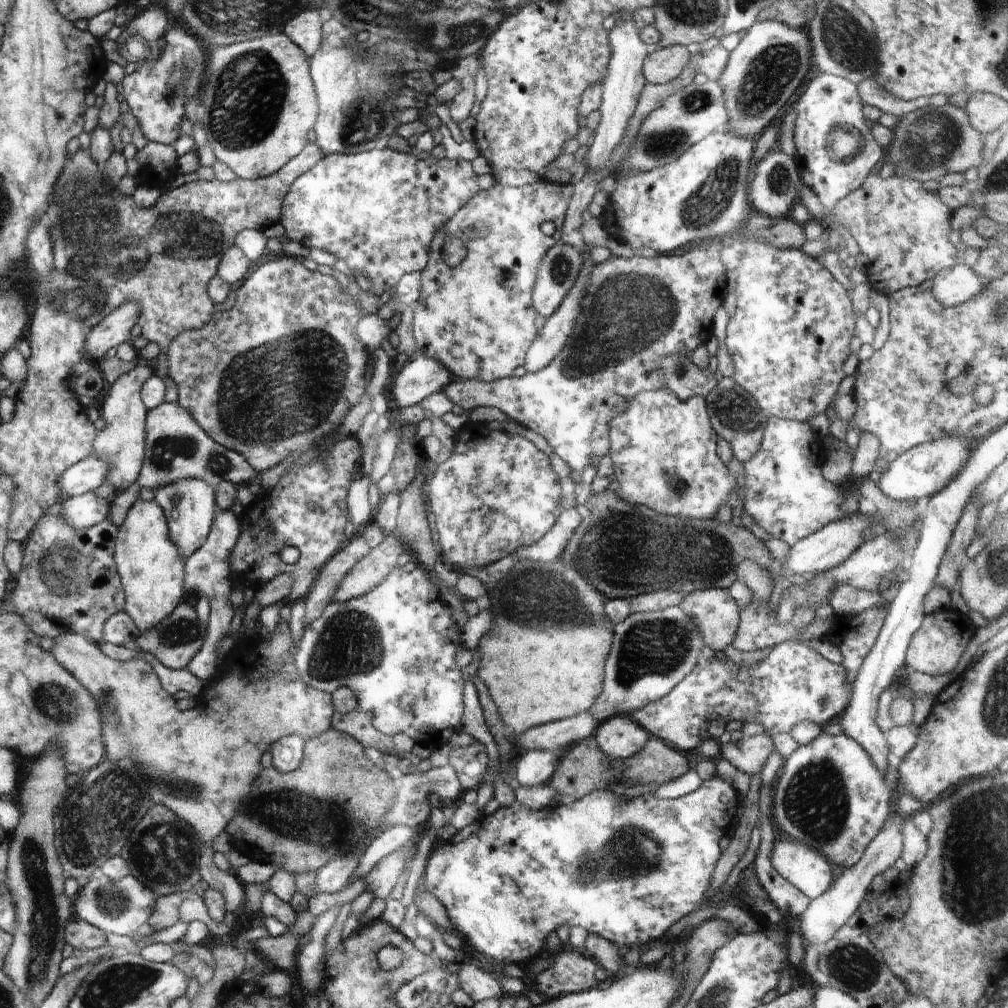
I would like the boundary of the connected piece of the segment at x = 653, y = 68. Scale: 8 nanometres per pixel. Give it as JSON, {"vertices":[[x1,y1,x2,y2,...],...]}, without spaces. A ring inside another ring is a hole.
{"vertices":[[672,45,648,52,642,66,642,74,648,85,666,84,684,70,690,61,692,51,690,47]]}

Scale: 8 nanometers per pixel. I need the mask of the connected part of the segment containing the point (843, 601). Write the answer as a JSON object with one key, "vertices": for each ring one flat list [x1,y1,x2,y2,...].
{"vertices":[[846,582,834,584,830,596,828,604,832,606,835,616,838,614,856,616,871,607,877,607,882,602,877,590,866,592,866,590,860,590]]}

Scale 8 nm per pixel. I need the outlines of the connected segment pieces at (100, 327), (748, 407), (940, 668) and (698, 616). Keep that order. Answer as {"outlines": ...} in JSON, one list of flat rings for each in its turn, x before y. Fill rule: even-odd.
{"outlines":[[[126,302,94,326,86,336,89,361,96,364,104,358,109,348,117,348,122,343,131,342,131,330,138,324,138,318,140,306,134,302]],[[722,378,705,397,708,416,716,434,730,443,733,457,742,462,754,458,762,442,763,434,769,417,751,394,740,388,733,378]],[[951,606,925,615,922,626,910,640,910,646,906,651,905,666,910,670,918,670,918,672,934,676,952,673,958,666,958,662,977,628,967,613,959,612]],[[728,589,696,590,685,595,679,605,696,622,704,645,724,651,728,644,732,644,740,613]]]}

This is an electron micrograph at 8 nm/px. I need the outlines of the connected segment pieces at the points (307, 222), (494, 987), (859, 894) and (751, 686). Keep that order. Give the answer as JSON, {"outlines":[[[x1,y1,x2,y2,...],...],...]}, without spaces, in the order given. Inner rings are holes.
{"outlines":[[[385,144,381,147,364,151,356,154,336,154,330,153,324,156,314,168,308,170,308,172,301,174,290,186,290,190,286,193,282,206,282,216,280,216,280,224,284,226,286,238,290,238,292,241,299,242,308,248,318,248,318,250,324,250,332,256,336,256,340,261,345,260,356,272,364,272,372,284,374,284,374,292,381,295,384,290,388,288,394,288,398,284,398,281,404,274,412,272,422,272,426,270,426,265,429,261,430,242,434,238,434,234,454,216,458,214,458,210,470,202,470,198,474,198,478,192,480,192,480,186,476,180,477,175,472,169,472,161,466,159,454,160,442,157,440,153,436,153,430,158,420,160,417,157,412,156,410,153,403,153,395,151]],[[467,961,456,972,456,982,474,1000,482,1002,488,998,501,999,505,993,496,975,490,975]],[[894,809,887,819,886,826,878,832,874,840,864,849,862,858,852,868,844,870,842,875,824,894,808,903,808,908,798,917,800,934,803,937,805,946,812,944,812,946,820,948,823,943,830,940,846,924,848,918,858,910,858,906,868,894,874,877,882,875,902,856,902,848,904,848,904,836,902,836,904,819,898,813,898,810]],[[784,641,776,647,771,647,766,658,754,668,742,668,742,666,738,668,728,658,719,660,701,657,692,668,692,672,682,678,682,682,678,682,658,702,634,712,631,719,639,723,650,735,661,738,679,751,699,750,706,735,706,726,710,722,721,722,725,726,734,720,744,723,758,722,770,736,780,732,790,734,796,725,805,721,814,722,825,728,839,719,838,714,850,702,850,692,852,692,852,683,847,683,844,666,828,661,814,648,804,643]]]}

